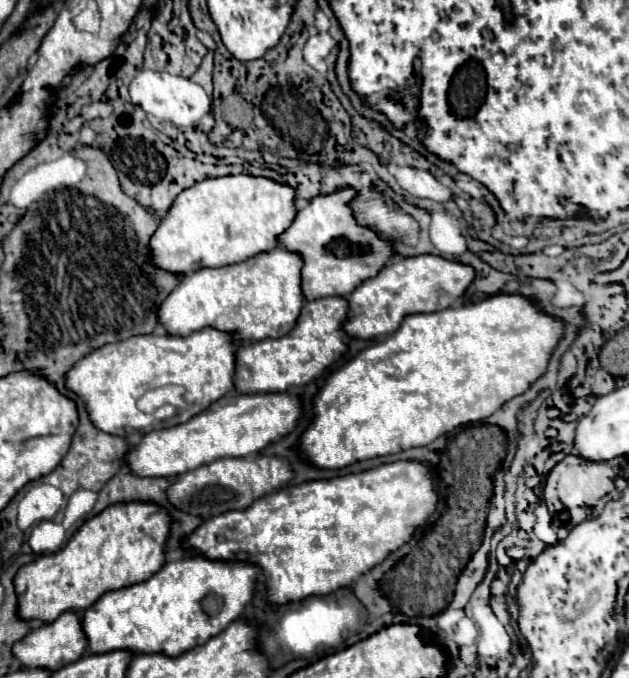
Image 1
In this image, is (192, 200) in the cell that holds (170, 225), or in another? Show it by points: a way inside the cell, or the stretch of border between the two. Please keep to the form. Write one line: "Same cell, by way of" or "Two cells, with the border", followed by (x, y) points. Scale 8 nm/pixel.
Same cell, by way of (184, 214)

